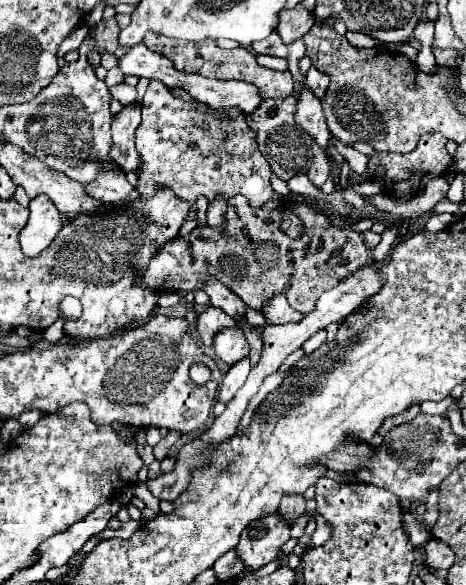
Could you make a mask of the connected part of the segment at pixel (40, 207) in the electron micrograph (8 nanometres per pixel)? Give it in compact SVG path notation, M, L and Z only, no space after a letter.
M38 194L36 198L30 200L30 218L24 230L20 232L22 252L30 258L38 256L44 248L50 246L60 228L62 228L62 218L58 208L50 198Z

